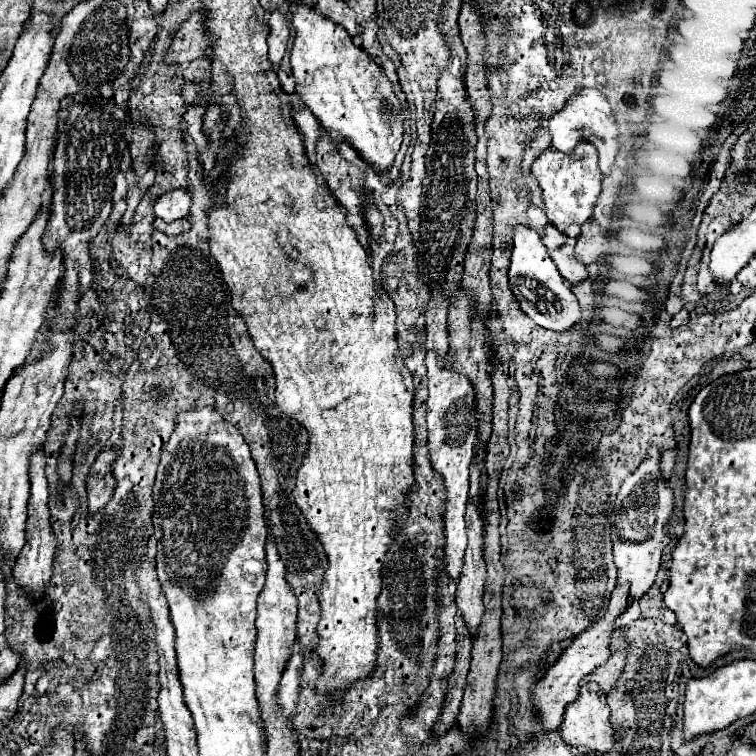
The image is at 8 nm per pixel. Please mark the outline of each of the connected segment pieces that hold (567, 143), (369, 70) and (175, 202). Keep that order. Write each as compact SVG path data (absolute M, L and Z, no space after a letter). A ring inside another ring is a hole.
M582 89L578 95L574 95L562 111L558 111L558 113L554 113L554 117L550 117L548 131L552 133L554 149L558 149L562 153L572 153L576 149L576 145L582 141L592 143L598 149L598 159L600 159L598 167L602 171L602 177L610 175L610 167L614 165L614 159L620 151L620 141L618 141L620 131L616 127L610 103L606 101L606 97L600 91Z
M292 5L290 13L296 29L290 63L300 101L324 127L338 133L340 141L348 143L360 159L378 167L378 171L390 169L404 137L404 109L392 83L374 59L352 43L342 25L326 21L308 5Z
M176 189L176 191L164 193L162 197L156 199L154 211L156 211L156 217L170 223L170 221L188 217L190 215L190 205L192 205L192 197L188 195L188 191Z

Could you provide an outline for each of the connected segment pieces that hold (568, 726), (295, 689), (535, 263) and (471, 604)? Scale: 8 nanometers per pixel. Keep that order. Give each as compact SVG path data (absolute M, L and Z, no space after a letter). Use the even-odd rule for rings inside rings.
M582 683L580 695L574 703L566 707L562 721L562 739L572 747L586 747L592 751L610 751L614 747L614 727L610 723L610 707L606 703L606 693L598 683Z
M296 639L294 647L292 647L292 657L288 661L288 667L284 671L280 691L278 691L278 699L282 703L282 713L286 713L288 719L292 719L292 715L294 715L296 699L302 689L300 687L300 669L302 669L302 647L300 647L300 641Z
M518 225L514 229L514 249L512 249L508 279L510 279L510 287L516 295L522 311L532 321L536 321L536 325L560 333L560 331L568 331L576 323L580 323L578 301L576 301L574 293L570 291L570 287L566 285L566 281L562 279L562 275L558 273L554 261L550 259L548 251L546 251L546 245L542 243L540 235L534 229L528 229L524 225Z
M468 503L466 509L466 529L468 529L468 547L458 581L456 603L466 623L466 629L474 639L478 635L478 625L484 613L482 593L486 583L486 563L482 557L482 517L478 507L472 503Z

